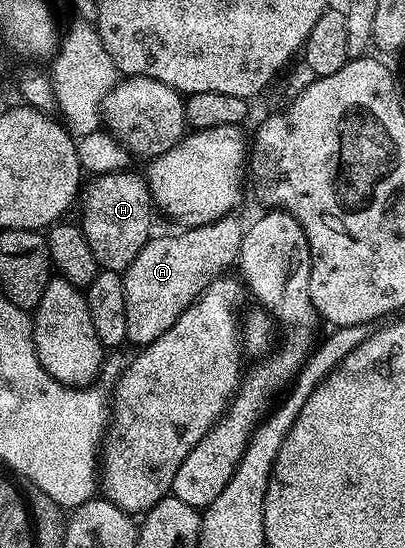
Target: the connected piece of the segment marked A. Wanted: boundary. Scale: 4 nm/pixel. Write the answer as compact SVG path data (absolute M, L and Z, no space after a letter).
M227 215L202 226L186 227L181 230L183 233L151 236L122 278L128 307L127 342L135 341L135 346L141 347L160 339L214 279L223 276L229 270L226 268L237 262L244 225L235 217Z

